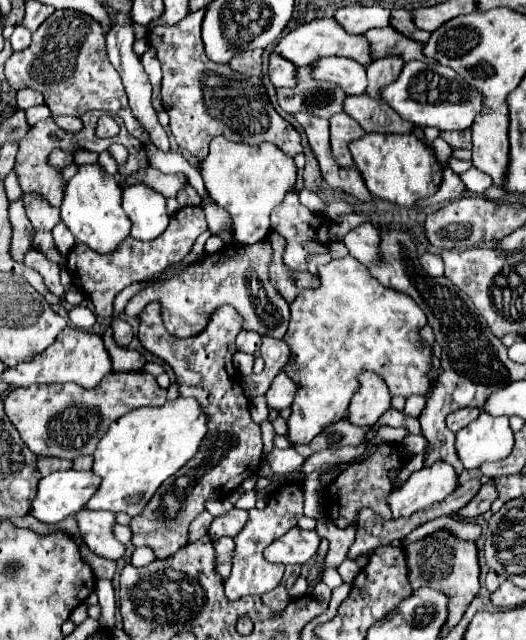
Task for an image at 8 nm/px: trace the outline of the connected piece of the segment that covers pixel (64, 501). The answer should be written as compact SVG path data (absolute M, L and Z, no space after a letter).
M53 472L39 480L29 514L43 524L57 524L77 514L93 496L97 484L99 480L93 472Z

